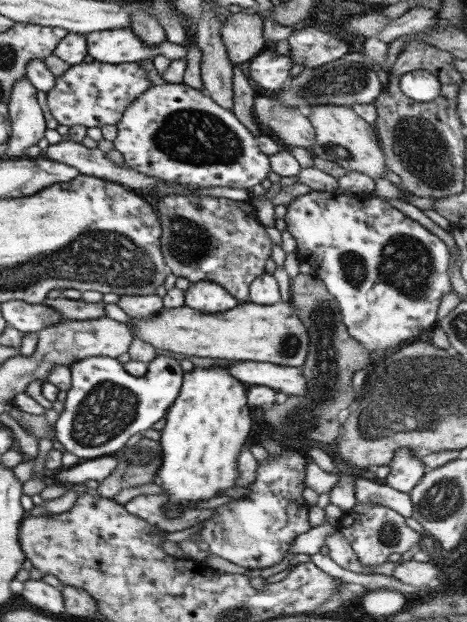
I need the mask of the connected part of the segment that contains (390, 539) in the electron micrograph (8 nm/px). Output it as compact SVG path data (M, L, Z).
M355 503L350 510L342 512L337 528L363 565L376 566L387 561L389 554L396 552L402 555L419 544L421 535L410 529L404 519L395 510L382 505Z

